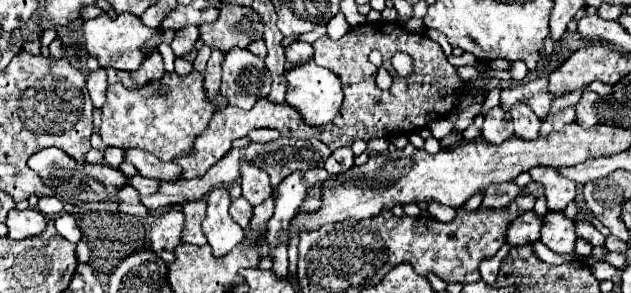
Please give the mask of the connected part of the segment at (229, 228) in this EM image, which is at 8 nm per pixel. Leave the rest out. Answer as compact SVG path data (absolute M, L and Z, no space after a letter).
M212 189L212 193L206 199L206 205L208 211L206 219L202 221L202 233L206 235L208 245L212 247L212 255L222 257L242 243L244 229L238 223L234 223L228 215L230 197L226 189Z

